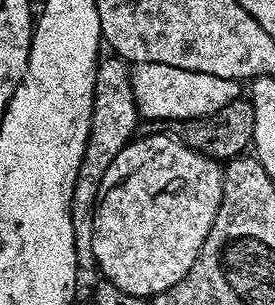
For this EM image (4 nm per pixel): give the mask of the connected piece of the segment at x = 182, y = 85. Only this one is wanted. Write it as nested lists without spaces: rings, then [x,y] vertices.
[[[151,61],[135,64],[130,74],[130,86],[139,114],[143,118],[151,117],[154,121],[174,121],[173,123],[190,121],[193,117],[207,117],[220,111],[220,107],[239,100],[238,85],[237,80],[229,81],[216,75]]]

